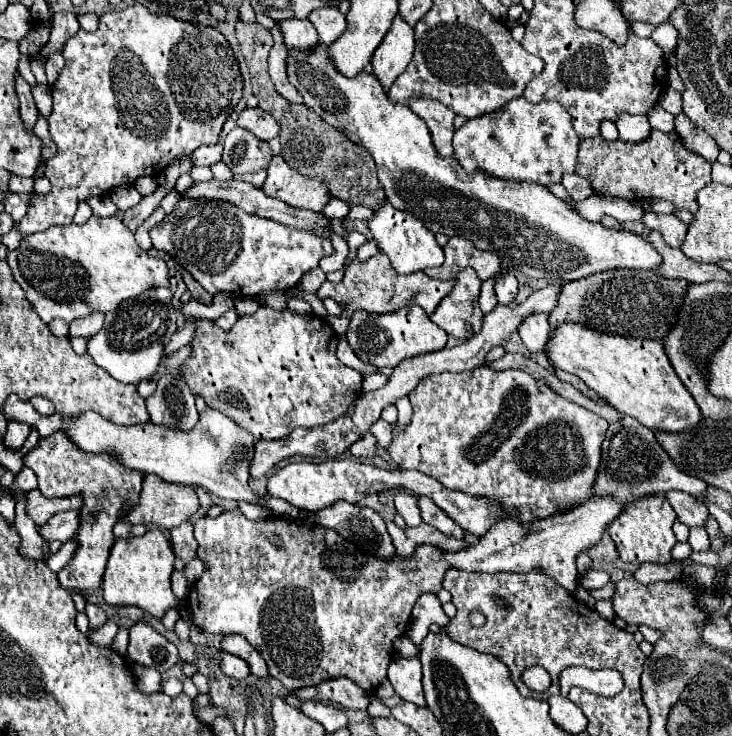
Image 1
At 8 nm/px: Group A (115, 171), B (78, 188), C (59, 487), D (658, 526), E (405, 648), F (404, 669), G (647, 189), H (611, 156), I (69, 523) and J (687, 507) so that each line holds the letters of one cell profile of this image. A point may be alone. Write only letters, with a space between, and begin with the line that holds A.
A B
C
D
E
F
G H
I
J

